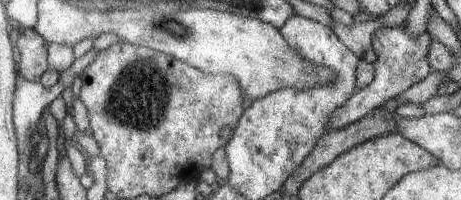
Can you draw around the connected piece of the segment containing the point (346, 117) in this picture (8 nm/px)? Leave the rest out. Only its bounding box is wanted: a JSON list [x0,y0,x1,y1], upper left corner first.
[330,24,432,130]

